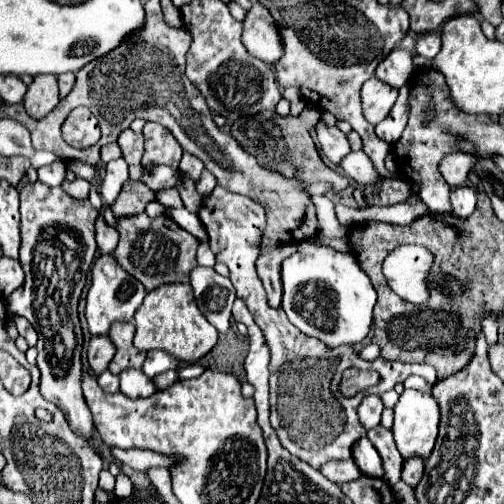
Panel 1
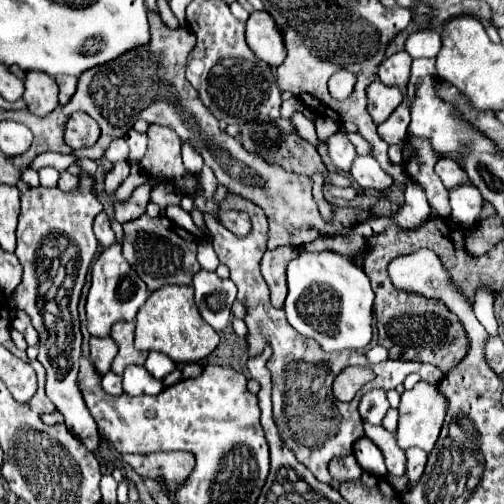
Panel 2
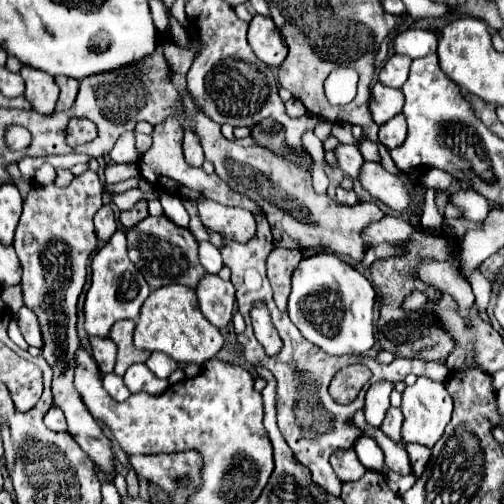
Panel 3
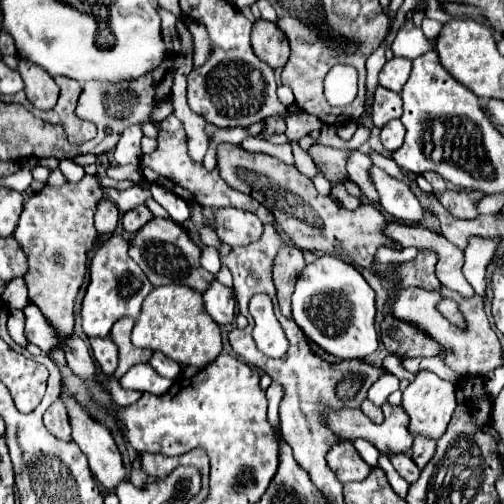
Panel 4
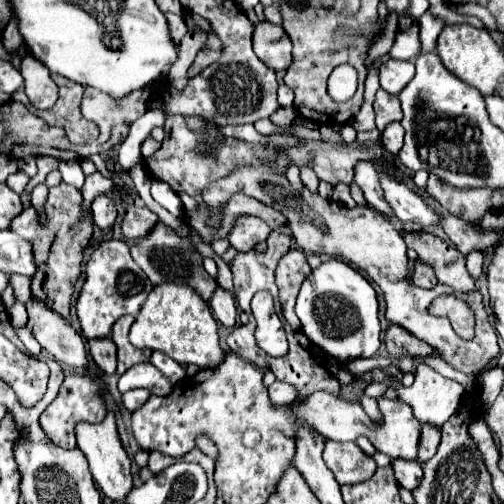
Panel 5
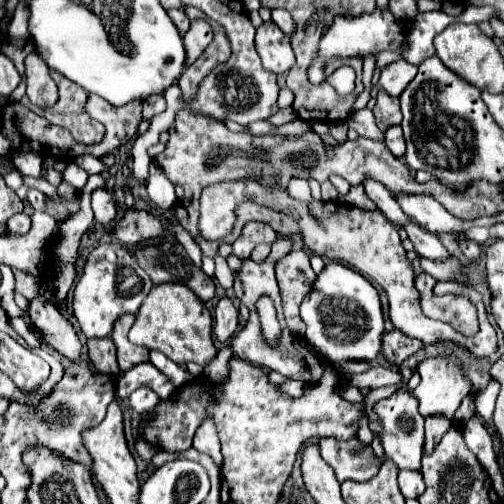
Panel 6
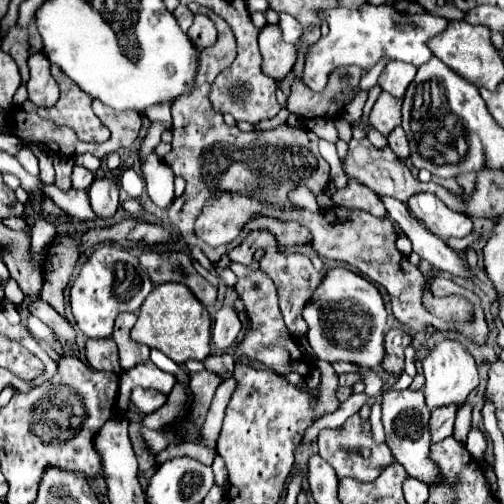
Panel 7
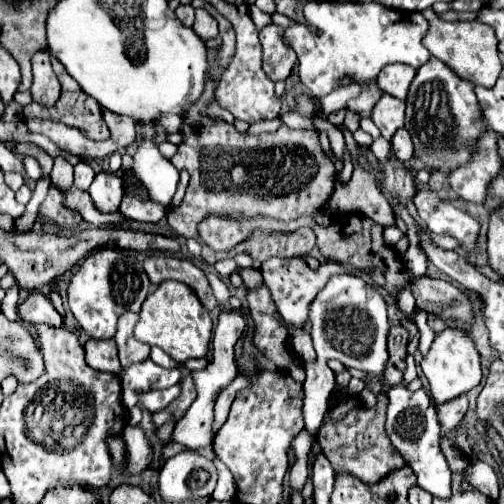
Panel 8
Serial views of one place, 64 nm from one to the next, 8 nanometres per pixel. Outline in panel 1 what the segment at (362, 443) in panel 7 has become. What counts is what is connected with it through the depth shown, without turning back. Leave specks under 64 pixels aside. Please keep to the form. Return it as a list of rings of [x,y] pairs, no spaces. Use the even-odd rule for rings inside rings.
[[[348,458],[348,460],[332,460],[332,462],[324,464],[322,474],[330,482],[336,482],[336,484],[344,484],[344,482],[350,482],[350,480],[356,480],[356,478],[362,476],[360,468],[356,466],[356,462],[352,458]]]

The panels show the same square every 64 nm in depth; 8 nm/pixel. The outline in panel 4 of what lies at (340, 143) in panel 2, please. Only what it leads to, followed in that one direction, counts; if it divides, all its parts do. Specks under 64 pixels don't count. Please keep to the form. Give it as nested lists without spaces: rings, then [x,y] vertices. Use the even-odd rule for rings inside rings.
[[[352,150],[350,156],[348,156],[348,174],[350,174],[350,180],[362,190],[362,194],[374,202],[376,206],[380,204],[380,198],[378,198],[378,192],[370,180],[370,168],[372,168],[372,160],[370,156],[358,152],[358,150]]]

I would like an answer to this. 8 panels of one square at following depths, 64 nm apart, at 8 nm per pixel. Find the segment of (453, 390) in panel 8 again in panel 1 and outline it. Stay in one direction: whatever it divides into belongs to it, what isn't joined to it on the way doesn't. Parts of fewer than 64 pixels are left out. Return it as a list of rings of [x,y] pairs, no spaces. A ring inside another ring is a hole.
[[[404,390],[396,408],[394,408],[394,440],[404,458],[410,456],[424,456],[428,458],[436,436],[438,436],[438,422],[440,422],[440,406],[432,392],[420,392],[420,390]]]

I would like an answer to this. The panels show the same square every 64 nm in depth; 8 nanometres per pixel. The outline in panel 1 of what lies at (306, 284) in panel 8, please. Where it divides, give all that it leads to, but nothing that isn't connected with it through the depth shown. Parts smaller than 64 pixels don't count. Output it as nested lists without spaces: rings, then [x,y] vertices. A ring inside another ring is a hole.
[[[284,244],[284,246],[276,246],[272,250],[262,250],[256,268],[258,268],[258,276],[268,292],[268,302],[272,308],[280,308],[282,302],[282,280],[280,280],[280,264],[292,256],[292,252],[296,252],[294,244]]]

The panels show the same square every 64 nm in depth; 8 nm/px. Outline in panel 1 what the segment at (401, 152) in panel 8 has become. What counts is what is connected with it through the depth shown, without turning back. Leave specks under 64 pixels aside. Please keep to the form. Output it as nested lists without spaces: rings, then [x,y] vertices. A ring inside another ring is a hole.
[[[410,86],[400,88],[400,96],[398,96],[398,102],[394,104],[392,112],[388,114],[388,118],[384,122],[380,122],[376,126],[378,138],[382,138],[388,144],[394,144],[396,140],[400,140],[400,136],[402,136],[402,132],[406,128],[406,122],[408,122],[408,104],[410,104],[408,96],[410,96]]]

